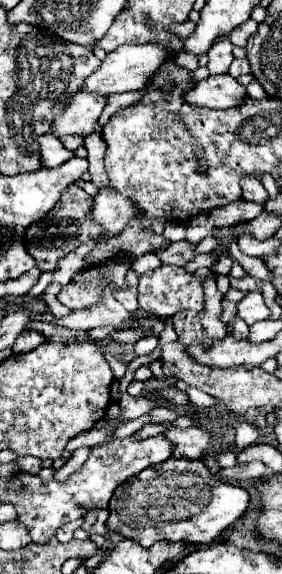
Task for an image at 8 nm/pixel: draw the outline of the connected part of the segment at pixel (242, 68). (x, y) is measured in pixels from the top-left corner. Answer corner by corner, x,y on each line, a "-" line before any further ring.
233,59
233,63
231,63
231,69
229,69
229,75
237,79
239,75
245,75
245,73
251,73
249,61
247,61
247,59

